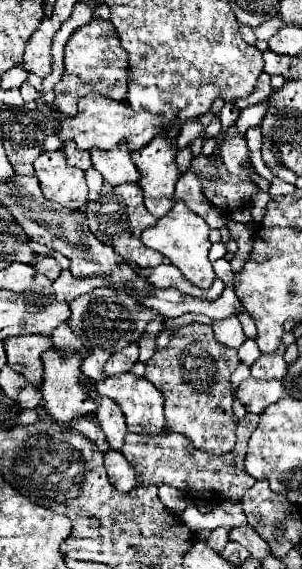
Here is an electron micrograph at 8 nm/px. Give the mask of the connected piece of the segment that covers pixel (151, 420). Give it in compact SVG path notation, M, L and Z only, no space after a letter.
M120 373L114 377L106 377L104 381L100 381L96 385L96 391L104 397L114 399L124 417L126 417L126 425L130 433L166 433L166 421L164 421L164 397L162 393L146 379L140 379L132 373Z

